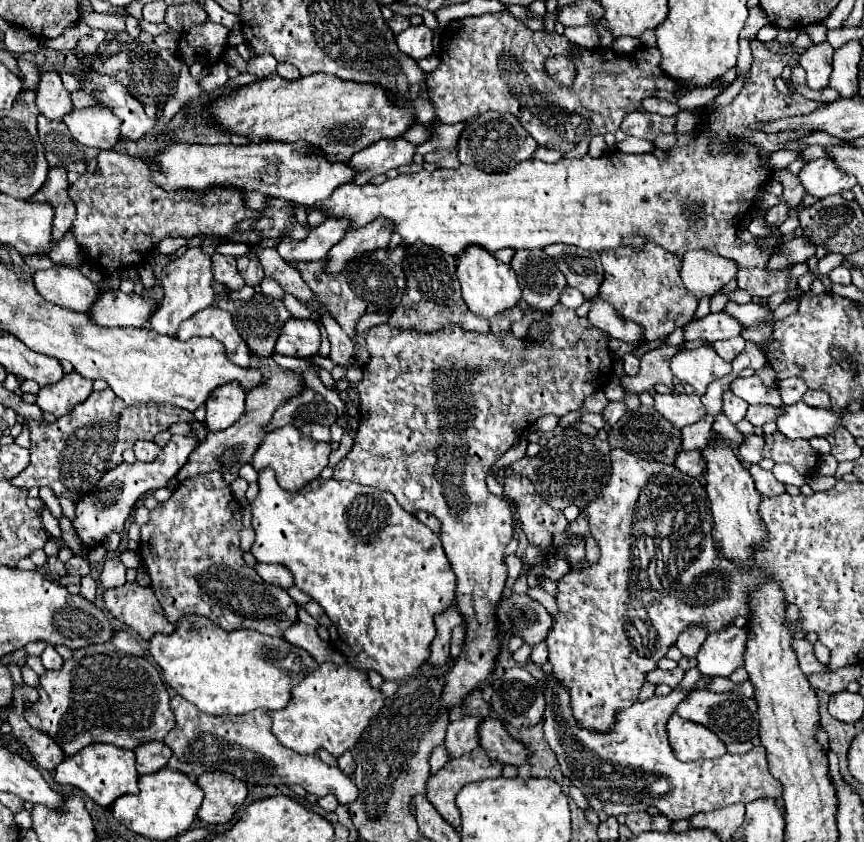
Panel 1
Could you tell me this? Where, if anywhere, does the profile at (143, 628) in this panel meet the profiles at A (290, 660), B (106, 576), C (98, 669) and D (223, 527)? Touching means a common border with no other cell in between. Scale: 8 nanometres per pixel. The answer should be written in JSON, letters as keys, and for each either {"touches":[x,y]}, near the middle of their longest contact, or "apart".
{"A":{"touches":[162,633]},"B":{"touches":[116,587]},"C":"apart","D":{"touches":[161,606]}}

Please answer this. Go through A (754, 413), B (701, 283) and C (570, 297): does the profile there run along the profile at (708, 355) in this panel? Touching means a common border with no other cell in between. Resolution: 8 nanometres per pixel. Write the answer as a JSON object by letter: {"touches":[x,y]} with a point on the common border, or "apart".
{"A":"apart","B":"apart","C":"apart"}

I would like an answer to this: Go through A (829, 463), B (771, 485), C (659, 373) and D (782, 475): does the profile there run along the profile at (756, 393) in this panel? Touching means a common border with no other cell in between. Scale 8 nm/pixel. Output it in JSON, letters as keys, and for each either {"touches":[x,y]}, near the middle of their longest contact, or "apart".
{"A":"apart","B":"apart","C":"apart","D":"apart"}

